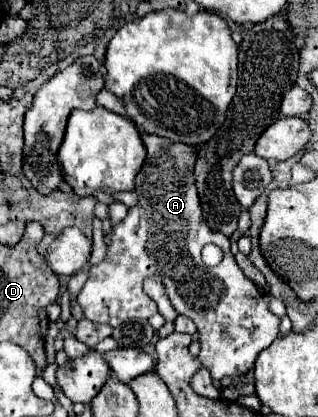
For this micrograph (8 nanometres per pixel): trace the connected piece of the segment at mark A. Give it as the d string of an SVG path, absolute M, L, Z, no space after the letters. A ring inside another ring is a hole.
M140 132L142 142L148 150L144 166L136 174L136 196L138 204L128 208L128 216L112 228L112 244L108 246L106 258L90 268L90 278L78 294L78 304L84 310L84 316L92 322L108 324L112 328L120 326L126 320L148 320L157 313L155 302L142 290L142 282L149 275L162 274L168 298L174 304L176 312L194 320L200 334L200 362L210 370L214 380L222 380L226 376L242 376L246 374L262 348L268 348L272 340L280 332L280 318L270 312L270 294L262 294L256 284L238 268L234 254L230 252L230 240L212 230L204 216L194 180L194 164L196 164L196 148L188 144L178 144L168 138L160 138L156 134ZM206 244L216 244L224 250L224 260L216 268L206 268L202 264L200 252Z

